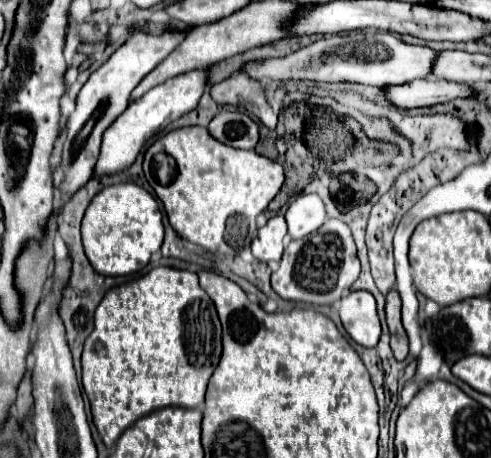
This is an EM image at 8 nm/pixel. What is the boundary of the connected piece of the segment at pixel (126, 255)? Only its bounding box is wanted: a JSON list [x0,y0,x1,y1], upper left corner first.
[81,184,163,276]

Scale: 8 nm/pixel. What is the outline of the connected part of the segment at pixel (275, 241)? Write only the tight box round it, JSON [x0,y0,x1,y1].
[253,216,287,264]

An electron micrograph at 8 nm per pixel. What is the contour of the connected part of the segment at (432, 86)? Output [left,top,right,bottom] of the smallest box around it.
[381,80,473,110]

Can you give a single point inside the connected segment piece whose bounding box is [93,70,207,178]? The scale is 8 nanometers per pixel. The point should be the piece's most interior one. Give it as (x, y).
(123, 140)

